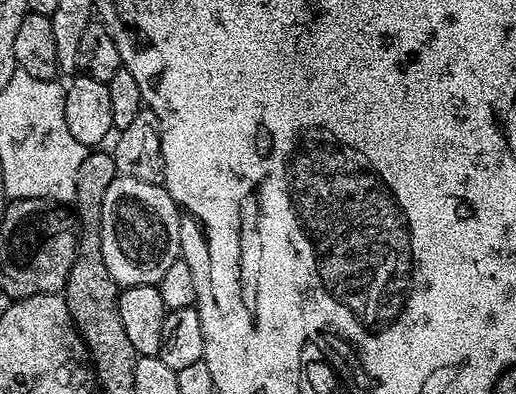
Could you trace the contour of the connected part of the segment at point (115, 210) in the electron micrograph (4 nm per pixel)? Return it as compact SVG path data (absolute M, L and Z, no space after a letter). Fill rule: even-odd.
M116 174L109 189L105 189L105 201L101 201L101 257L105 257L105 269L109 269L109 277L113 277L113 281L118 283L120 288L159 284L163 274L169 270L169 265L181 258L180 218L181 212L167 192L166 186L149 181L136 181L133 177Z

